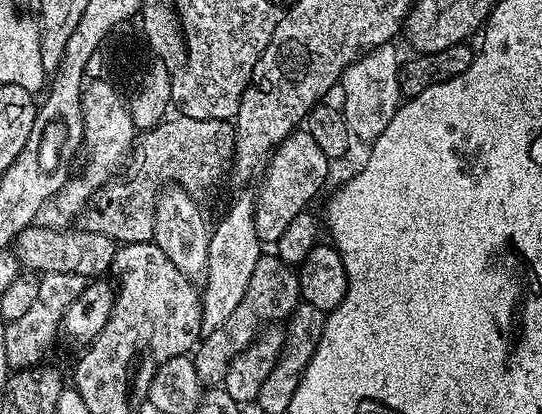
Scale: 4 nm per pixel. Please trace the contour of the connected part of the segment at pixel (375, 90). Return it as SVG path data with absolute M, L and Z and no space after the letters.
M393 43L372 48L365 55L360 55L354 63L347 66L340 79L342 88L342 102L340 109L346 117L350 128L351 137L367 142L377 140L380 134L384 134L388 122L396 114L399 104L404 97L401 90L401 78L399 76L400 59Z

